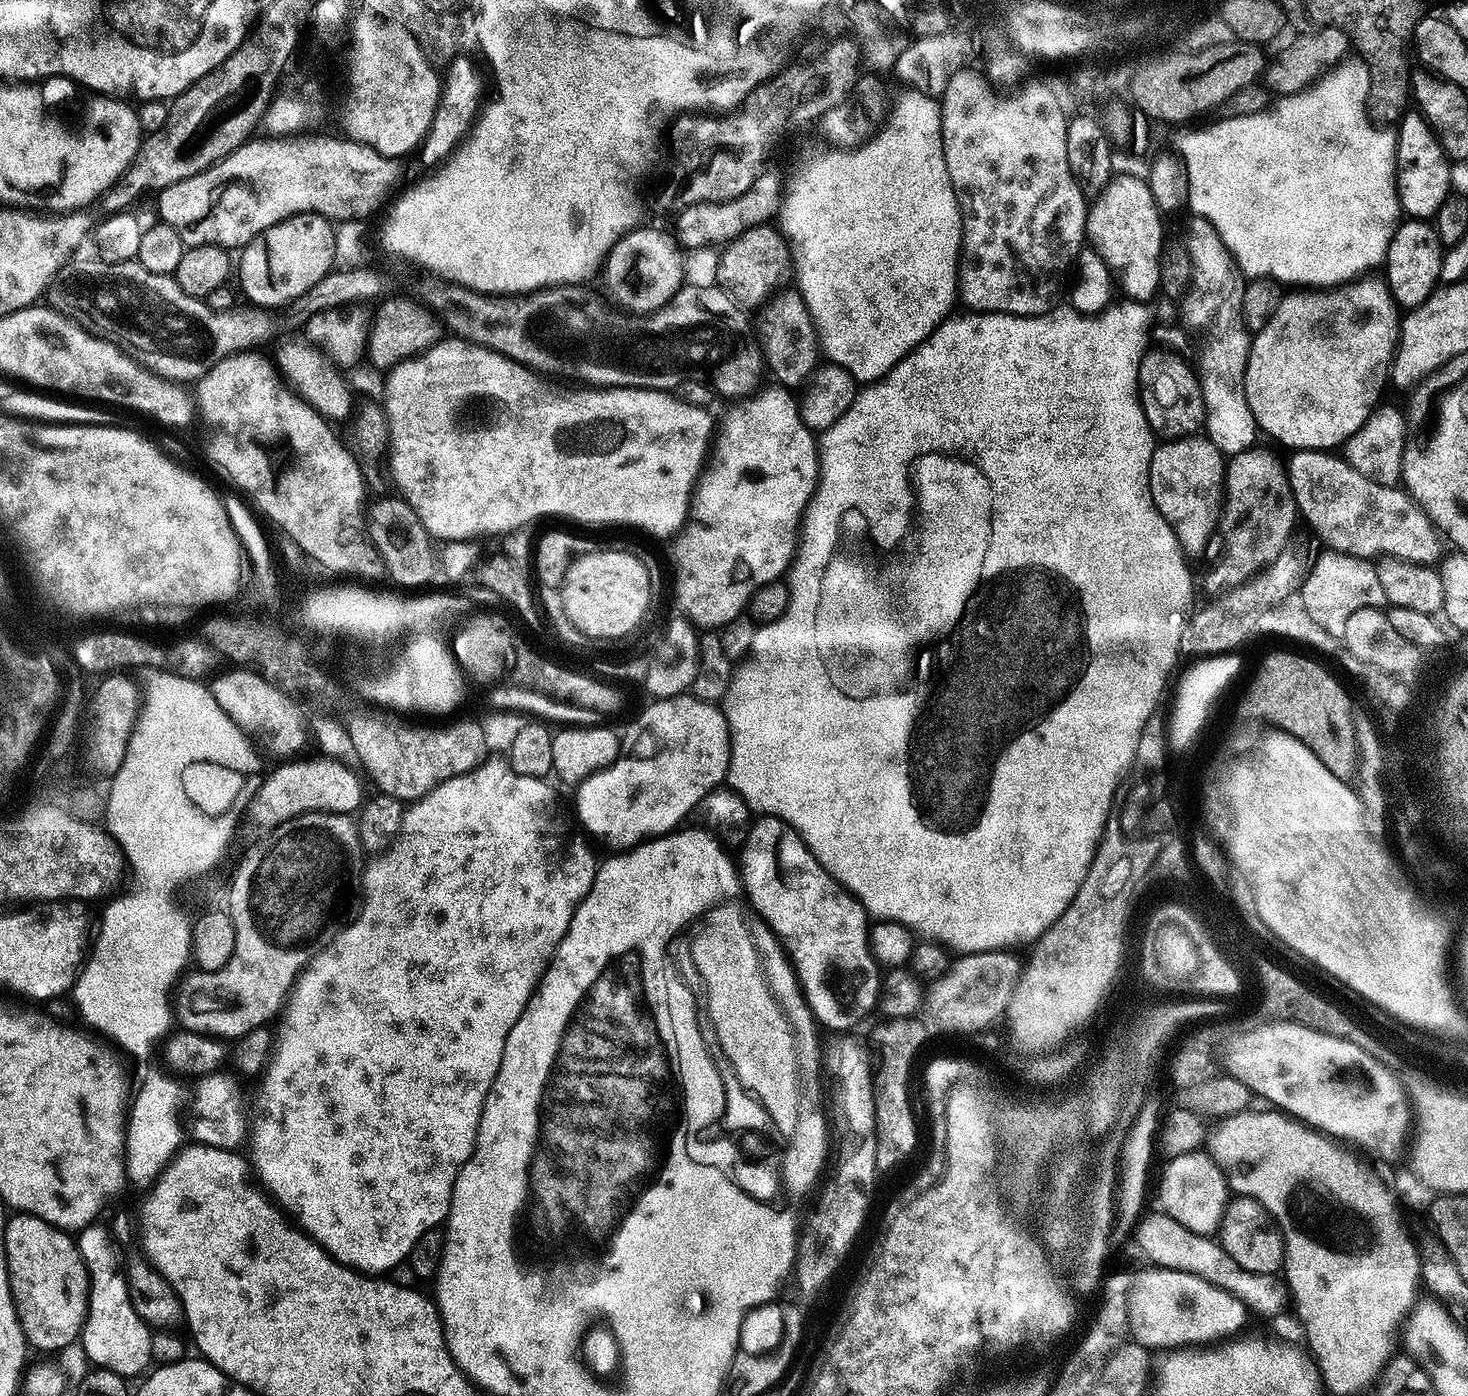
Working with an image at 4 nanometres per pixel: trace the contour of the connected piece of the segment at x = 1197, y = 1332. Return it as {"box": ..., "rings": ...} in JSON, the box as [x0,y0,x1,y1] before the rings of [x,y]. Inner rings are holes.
{"box":[1128,1268,1250,1350],"rings":[[[1169,1268],[1150,1271],[1128,1296],[1130,1336],[1143,1348],[1184,1350],[1189,1346],[1208,1346],[1211,1340],[1234,1335],[1250,1317],[1249,1309],[1234,1293],[1194,1274]]]}

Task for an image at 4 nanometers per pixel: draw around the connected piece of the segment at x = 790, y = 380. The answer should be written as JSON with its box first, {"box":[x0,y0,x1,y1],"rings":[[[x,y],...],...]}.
{"box":[758,291,822,390],"rings":[[[783,291],[769,301],[764,317],[758,320],[758,336],[762,341],[764,358],[770,376],[777,385],[797,390],[813,379],[822,360],[822,341],[818,329],[799,291]]]}

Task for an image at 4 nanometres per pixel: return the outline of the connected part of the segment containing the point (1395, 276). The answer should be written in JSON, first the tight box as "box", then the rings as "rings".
{"box":[1386,218,1445,309],"rings":[[[1408,218],[1392,235],[1386,257],[1386,283],[1401,309],[1416,308],[1436,289],[1440,283],[1440,268],[1444,265],[1445,249],[1442,247],[1435,227],[1420,218]]]}

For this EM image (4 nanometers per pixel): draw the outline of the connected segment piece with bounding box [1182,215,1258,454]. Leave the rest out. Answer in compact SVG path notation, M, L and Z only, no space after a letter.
M1193 215L1192 221L1188 224L1188 233L1182 237L1182 243L1185 248L1188 249L1190 258L1194 262L1194 278L1192 279L1192 289L1188 292L1187 296L1182 301L1182 307L1184 307L1184 320L1183 323L1187 325L1189 329L1200 328L1200 332L1204 335L1204 354L1200 358L1199 371L1202 373L1200 376L1200 388L1204 391L1204 405L1208 411L1207 415L1204 416L1204 428L1206 429L1206 435L1208 439L1214 442L1214 446L1218 446L1221 452L1225 454L1231 454L1233 452L1245 452L1246 449L1253 447L1257 443L1256 436L1258 437L1258 429L1256 427L1256 419L1254 414L1250 410L1250 406L1246 402L1246 394L1244 393L1244 379L1246 378L1246 362L1248 361L1248 351L1252 345L1252 336L1248 331L1248 327L1244 324L1242 318L1242 294L1244 293L1244 286L1246 283L1246 277L1241 272L1240 267L1236 265L1236 260L1232 257L1232 251L1226 246L1226 242L1222 242L1222 238L1218 234L1218 230L1214 230L1214 226L1206 218L1201 216Z

